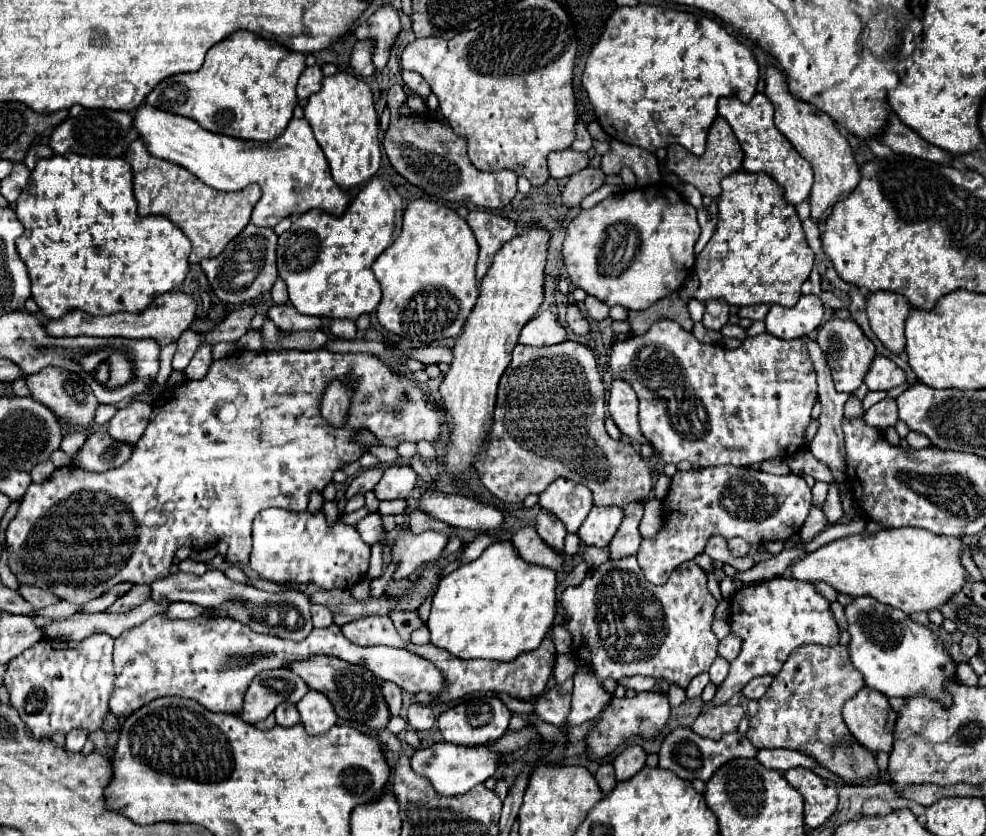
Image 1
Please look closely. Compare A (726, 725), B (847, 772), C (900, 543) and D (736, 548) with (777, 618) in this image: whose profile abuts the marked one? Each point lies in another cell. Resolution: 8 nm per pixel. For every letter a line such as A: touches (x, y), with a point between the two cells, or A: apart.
A: touches (718, 706)
B: touches (800, 648)
C: touches (802, 580)
D: apart

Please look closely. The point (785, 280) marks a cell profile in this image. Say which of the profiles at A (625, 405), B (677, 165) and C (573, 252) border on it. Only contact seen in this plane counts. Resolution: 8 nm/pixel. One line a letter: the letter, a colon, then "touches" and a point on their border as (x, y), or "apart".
A: apart
B: touches (725, 177)
C: touches (694, 264)

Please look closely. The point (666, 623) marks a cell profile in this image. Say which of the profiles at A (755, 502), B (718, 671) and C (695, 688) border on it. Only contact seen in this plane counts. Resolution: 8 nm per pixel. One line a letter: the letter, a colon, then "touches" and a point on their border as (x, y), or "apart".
A: touches (668, 576)
B: touches (712, 662)
C: touches (694, 677)

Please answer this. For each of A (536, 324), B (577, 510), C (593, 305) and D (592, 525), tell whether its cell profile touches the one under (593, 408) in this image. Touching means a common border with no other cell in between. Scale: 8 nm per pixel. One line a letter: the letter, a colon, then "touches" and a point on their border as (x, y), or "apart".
A: touches (541, 346)
B: touches (572, 481)
C: apart
D: touches (609, 505)

